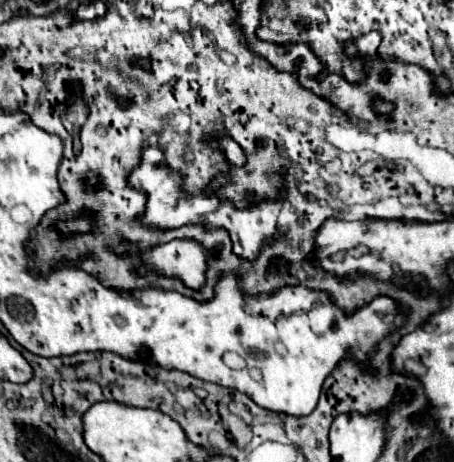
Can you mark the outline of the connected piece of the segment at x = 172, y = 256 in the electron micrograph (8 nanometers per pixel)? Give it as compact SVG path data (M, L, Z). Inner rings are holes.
M170 241L144 255L144 269L156 269L170 277L180 277L188 287L200 289L206 271L206 253L194 241Z

